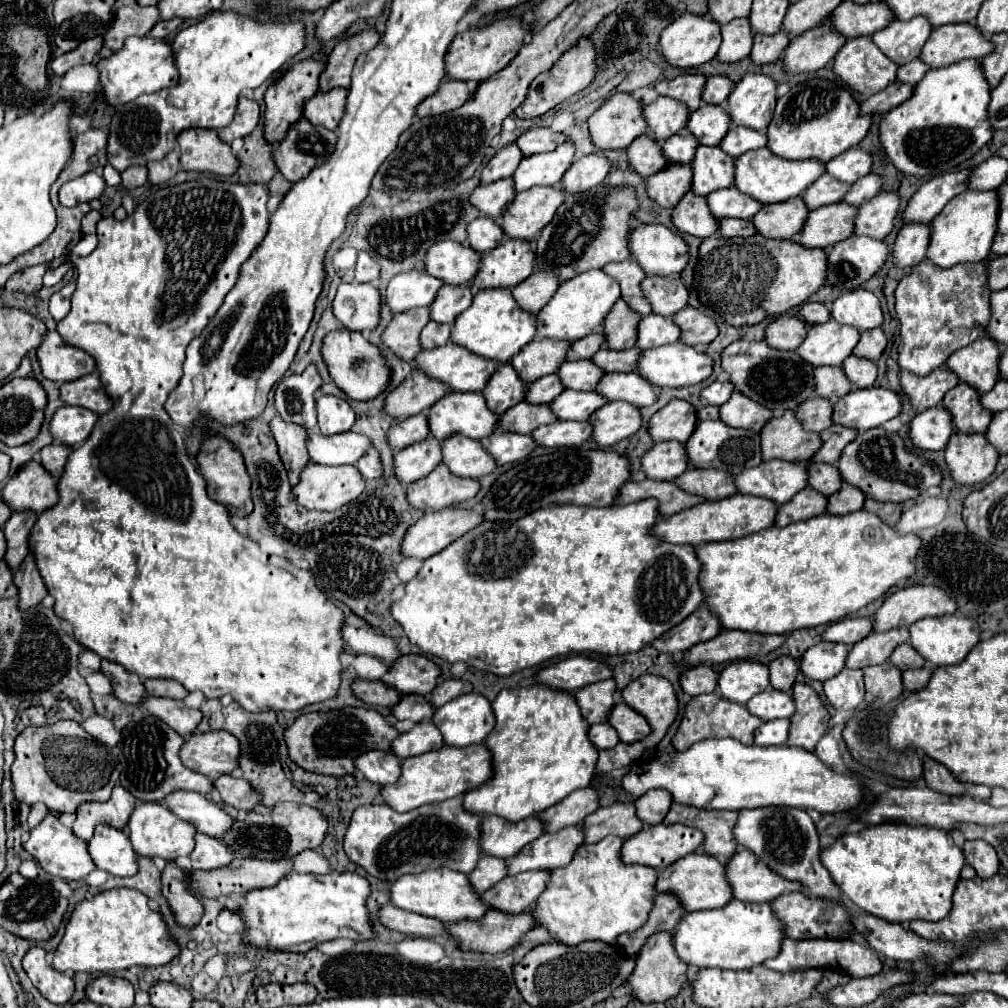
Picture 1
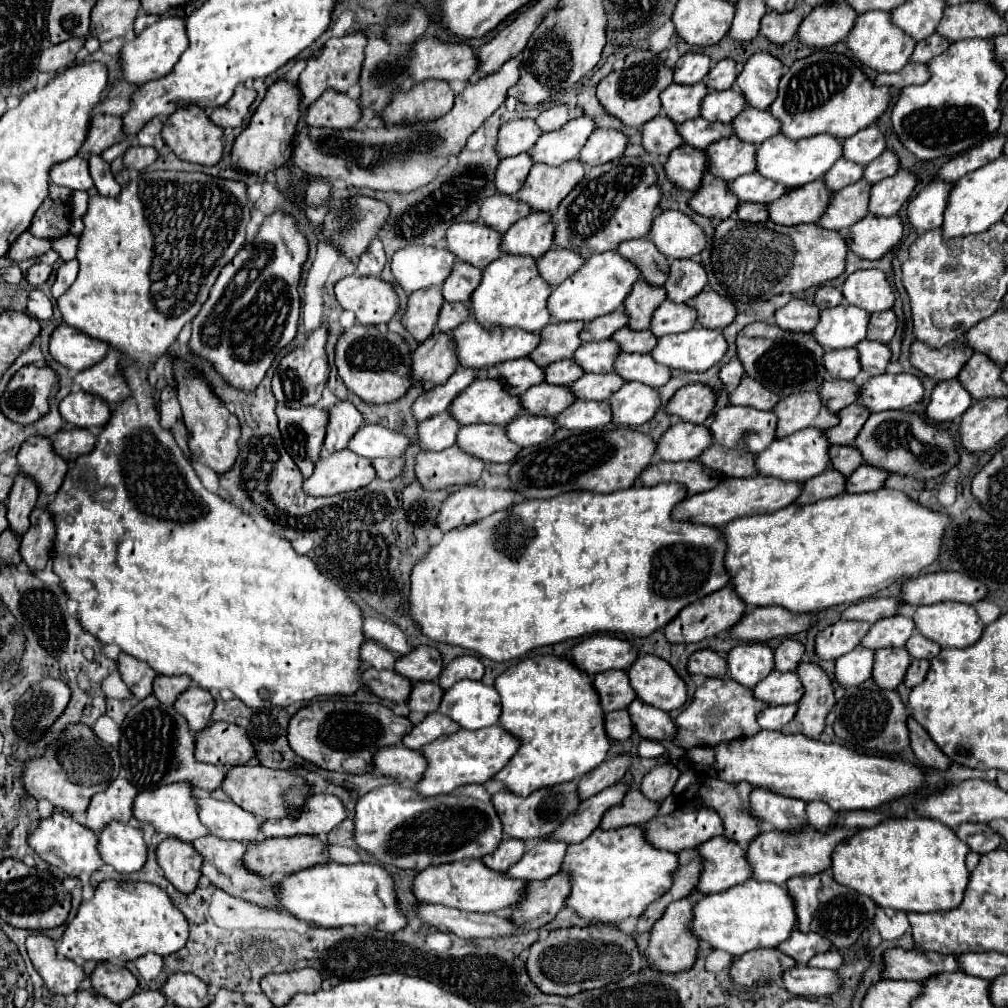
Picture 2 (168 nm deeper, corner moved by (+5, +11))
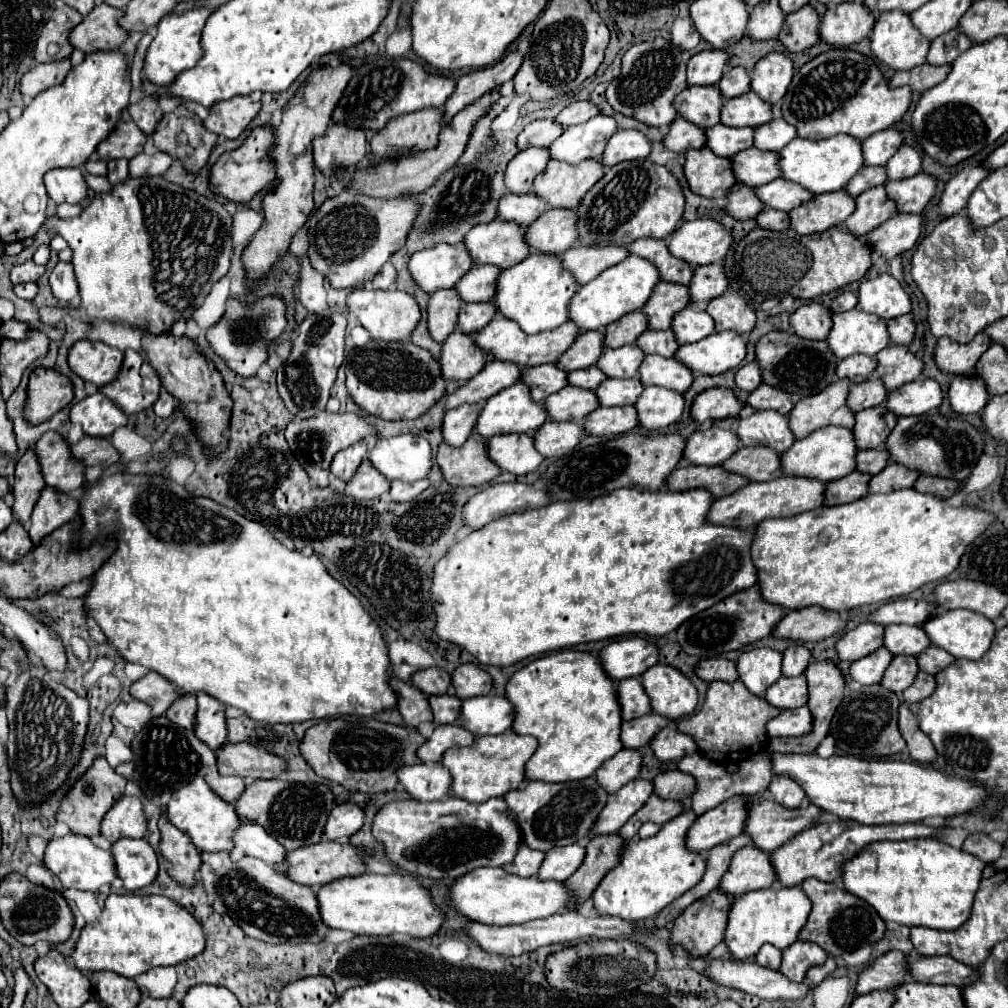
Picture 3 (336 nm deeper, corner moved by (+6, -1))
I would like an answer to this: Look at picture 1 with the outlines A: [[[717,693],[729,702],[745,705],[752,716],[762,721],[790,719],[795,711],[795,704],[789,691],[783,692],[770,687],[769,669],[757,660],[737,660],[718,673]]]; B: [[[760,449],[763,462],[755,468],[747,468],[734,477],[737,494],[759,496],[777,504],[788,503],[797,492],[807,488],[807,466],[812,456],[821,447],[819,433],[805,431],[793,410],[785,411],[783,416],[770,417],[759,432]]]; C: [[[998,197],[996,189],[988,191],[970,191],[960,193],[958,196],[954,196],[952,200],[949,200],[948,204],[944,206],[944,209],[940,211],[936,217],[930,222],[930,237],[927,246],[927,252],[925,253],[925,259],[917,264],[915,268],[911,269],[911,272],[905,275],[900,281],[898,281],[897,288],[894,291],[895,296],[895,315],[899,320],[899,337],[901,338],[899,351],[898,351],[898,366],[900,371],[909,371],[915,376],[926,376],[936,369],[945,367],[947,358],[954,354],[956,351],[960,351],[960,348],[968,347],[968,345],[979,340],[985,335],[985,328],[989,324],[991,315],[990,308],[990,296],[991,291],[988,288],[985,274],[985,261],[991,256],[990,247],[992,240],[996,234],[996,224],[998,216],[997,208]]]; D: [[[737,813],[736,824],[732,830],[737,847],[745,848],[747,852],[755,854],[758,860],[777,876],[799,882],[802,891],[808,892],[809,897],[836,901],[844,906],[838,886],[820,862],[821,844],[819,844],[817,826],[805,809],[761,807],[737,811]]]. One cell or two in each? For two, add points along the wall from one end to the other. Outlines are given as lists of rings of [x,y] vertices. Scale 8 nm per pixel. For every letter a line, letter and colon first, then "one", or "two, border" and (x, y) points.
A: two, border (769, 687), (756, 693), (744, 704)
B: two, border (763, 461), (776, 458), (788, 461), (809, 462)
C: two, border (925, 259), (929, 259), (940, 267), (949, 267), (956, 263), (984, 261)
D: one

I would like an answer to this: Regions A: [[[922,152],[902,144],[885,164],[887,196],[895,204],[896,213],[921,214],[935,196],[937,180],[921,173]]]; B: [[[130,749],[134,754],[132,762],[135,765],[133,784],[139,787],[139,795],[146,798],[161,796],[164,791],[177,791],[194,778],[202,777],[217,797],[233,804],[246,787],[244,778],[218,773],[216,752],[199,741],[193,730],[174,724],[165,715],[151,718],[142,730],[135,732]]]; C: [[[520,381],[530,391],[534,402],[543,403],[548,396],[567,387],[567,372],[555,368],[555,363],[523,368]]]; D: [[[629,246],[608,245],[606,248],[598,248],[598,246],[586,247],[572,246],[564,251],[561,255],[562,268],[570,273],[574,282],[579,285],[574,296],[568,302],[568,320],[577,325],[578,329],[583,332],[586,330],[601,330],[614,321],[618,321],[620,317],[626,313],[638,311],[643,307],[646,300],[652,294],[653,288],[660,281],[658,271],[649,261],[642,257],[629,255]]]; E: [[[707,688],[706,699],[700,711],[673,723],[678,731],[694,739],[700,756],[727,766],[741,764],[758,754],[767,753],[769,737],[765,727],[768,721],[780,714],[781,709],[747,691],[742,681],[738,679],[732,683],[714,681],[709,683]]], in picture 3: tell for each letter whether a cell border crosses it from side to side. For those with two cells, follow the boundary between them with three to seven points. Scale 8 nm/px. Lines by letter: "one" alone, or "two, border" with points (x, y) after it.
A: two, border (920, 172), (905, 179), (887, 182)
B: one
C: one
D: two, border (629, 256), (604, 268), (588, 282), (579, 286)
E: one

